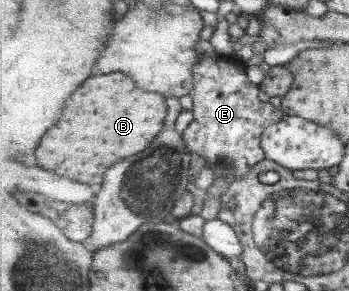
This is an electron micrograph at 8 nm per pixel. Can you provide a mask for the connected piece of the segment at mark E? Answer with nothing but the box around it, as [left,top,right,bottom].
[183,55,286,183]

